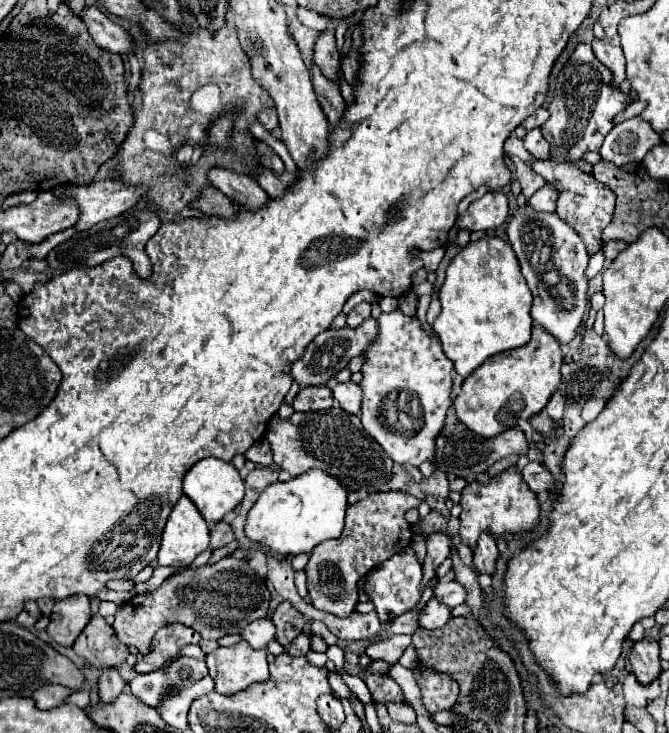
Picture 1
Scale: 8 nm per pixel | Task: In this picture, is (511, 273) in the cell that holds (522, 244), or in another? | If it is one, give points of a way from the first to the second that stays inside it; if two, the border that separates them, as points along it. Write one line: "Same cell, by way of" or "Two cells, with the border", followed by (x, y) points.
Two cells, with the border (509, 241), (519, 261), (521, 272), (527, 281), (527, 286), (532, 292), (531, 318), (535, 324)

